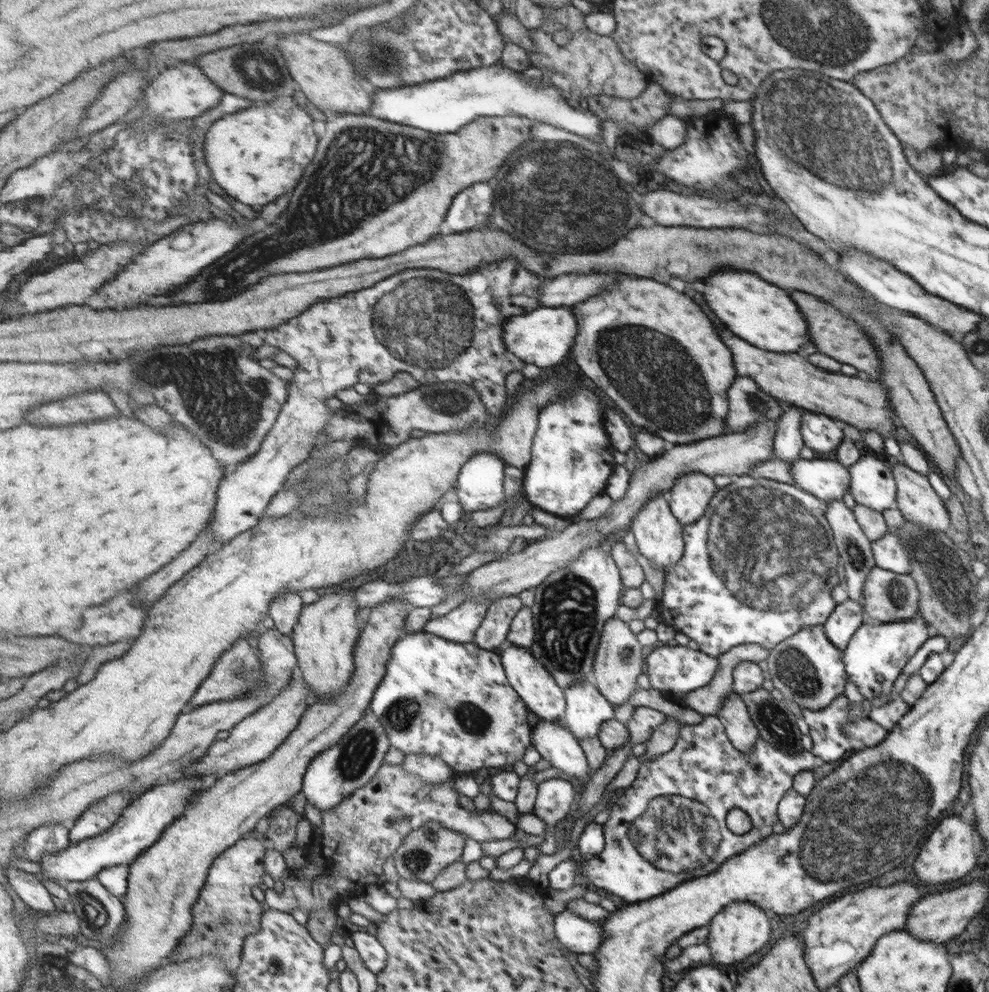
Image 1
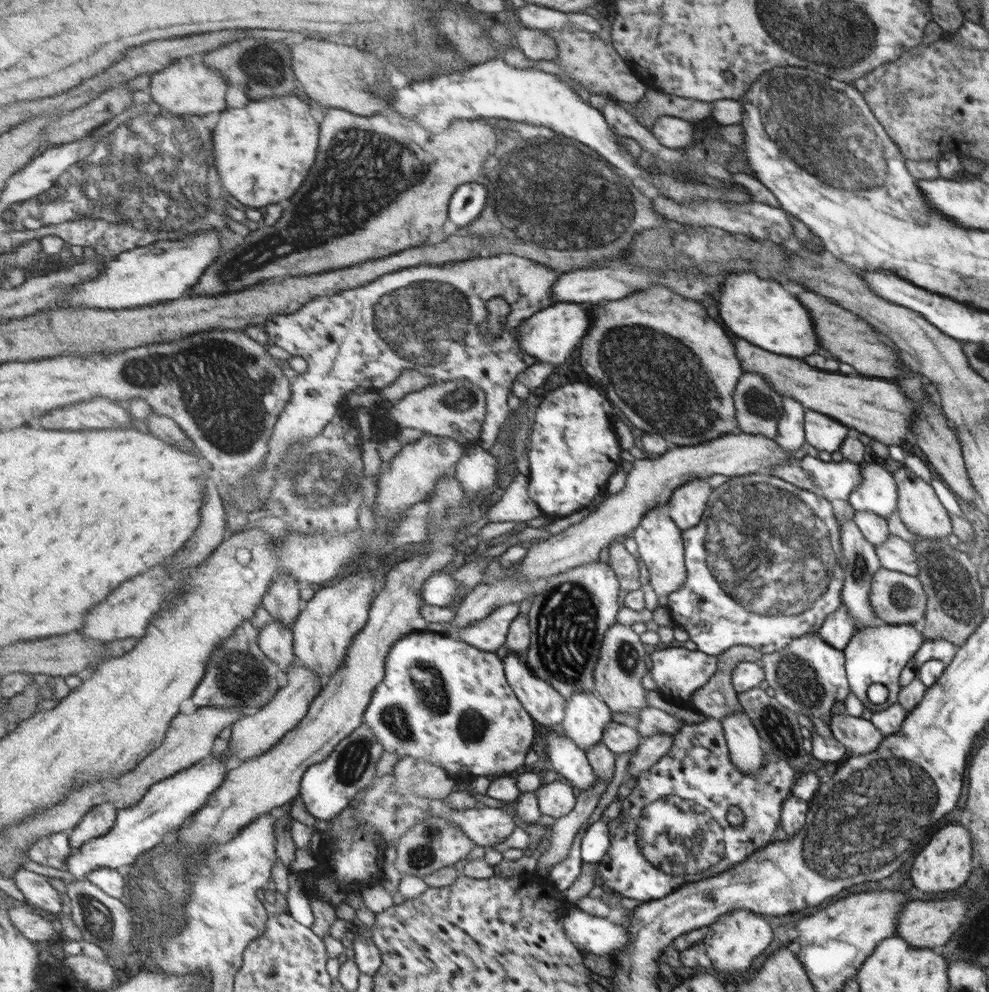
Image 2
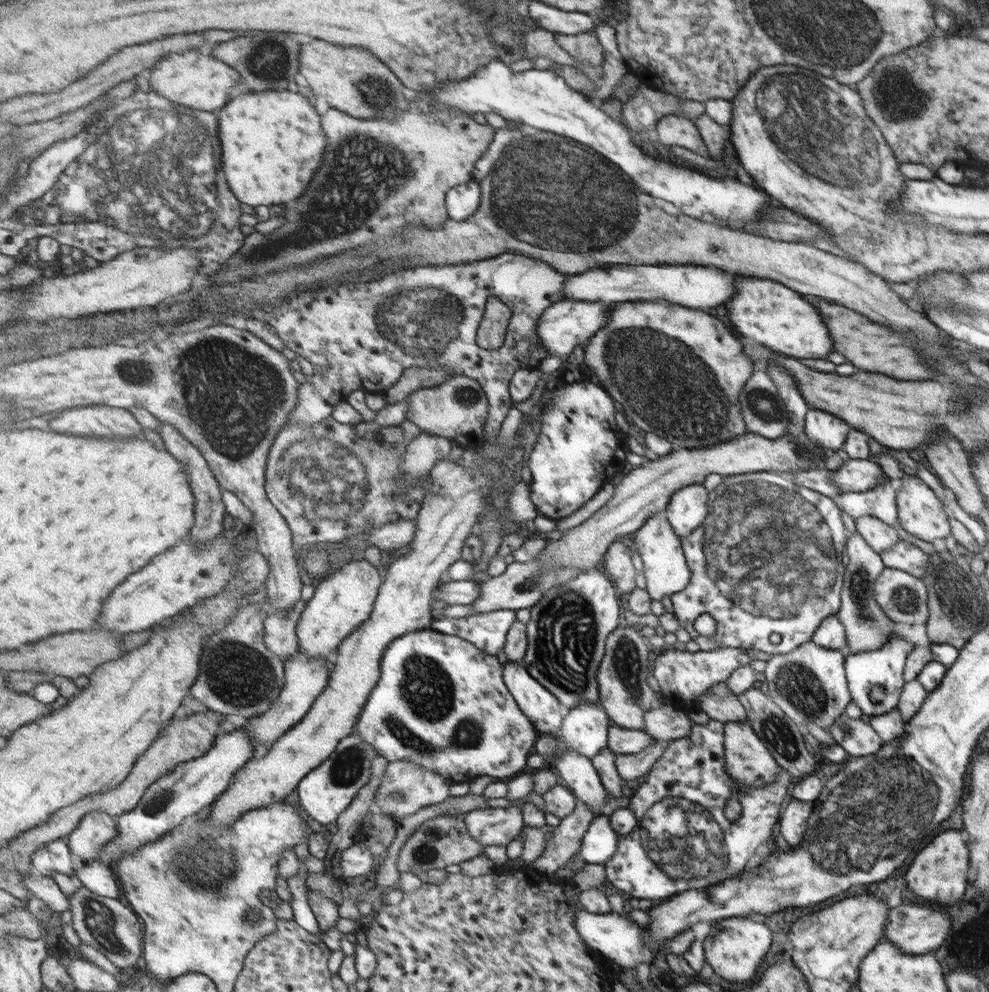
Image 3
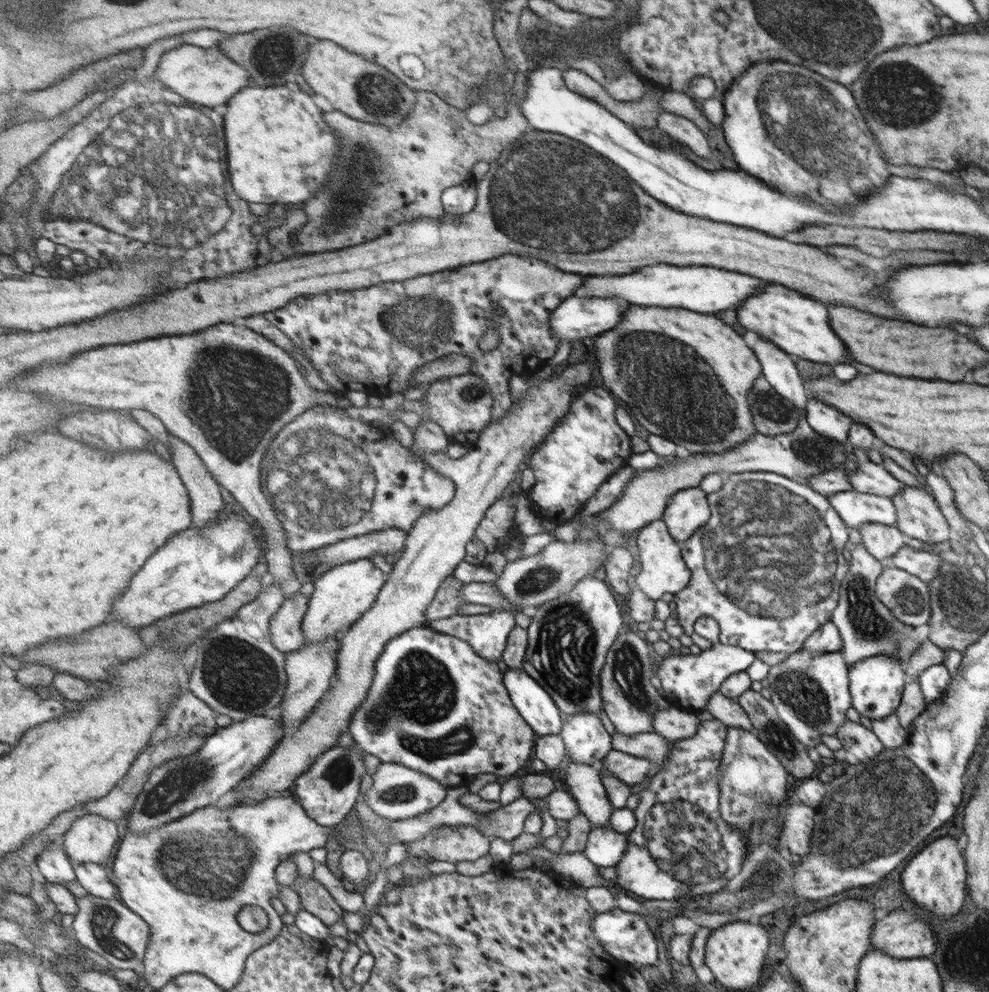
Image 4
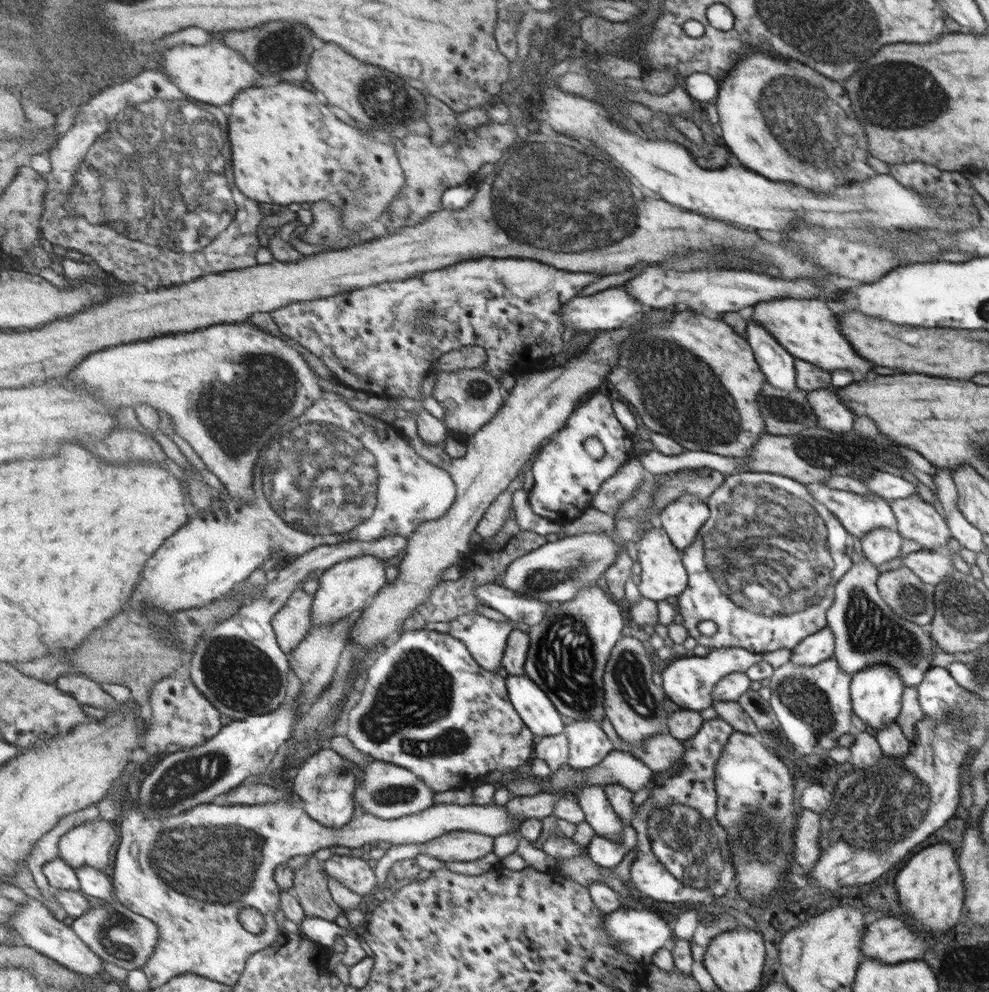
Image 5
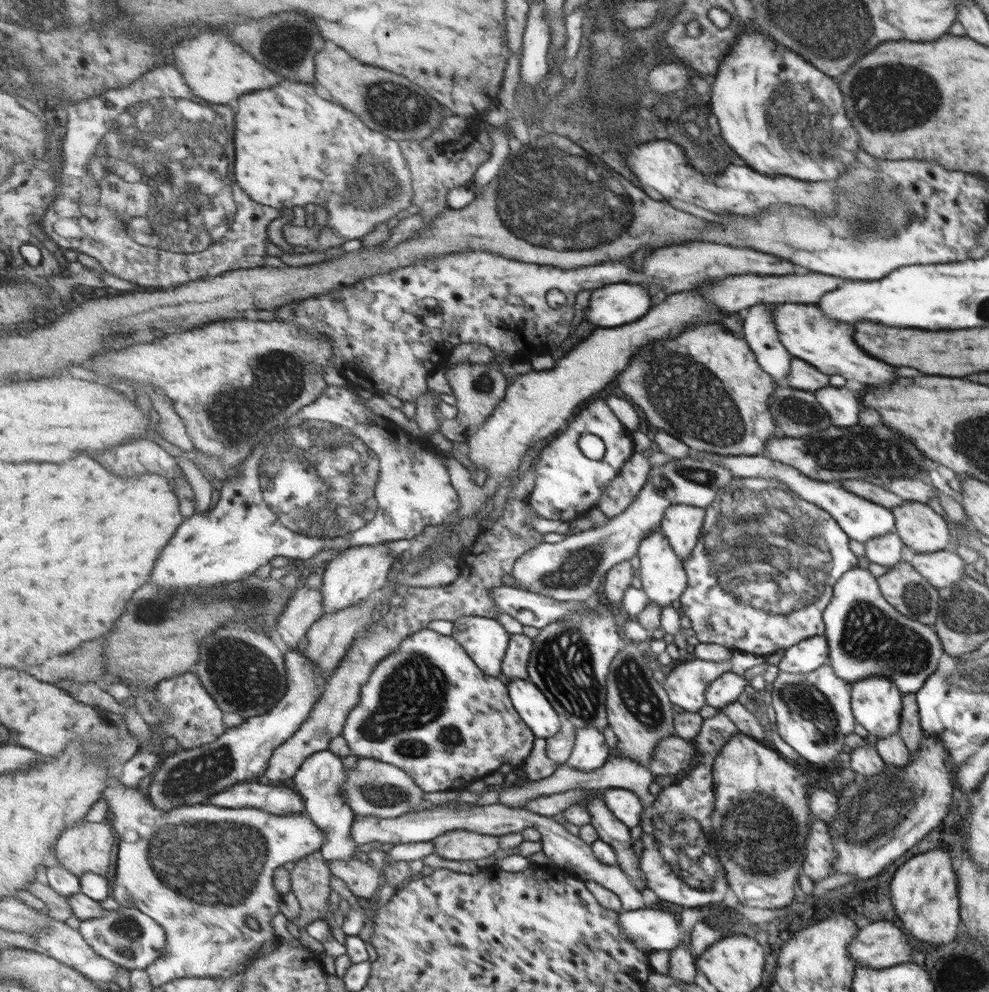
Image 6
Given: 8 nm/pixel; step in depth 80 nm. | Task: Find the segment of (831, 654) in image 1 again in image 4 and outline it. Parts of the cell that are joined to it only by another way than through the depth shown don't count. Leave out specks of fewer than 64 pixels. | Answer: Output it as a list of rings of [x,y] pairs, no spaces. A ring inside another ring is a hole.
[[[805,649],[788,654],[785,660],[769,667],[767,673],[767,688],[770,690],[776,716],[780,718],[794,737],[807,749],[822,743],[820,736],[834,736],[837,726],[845,719],[845,713],[851,707],[850,694],[848,691],[848,672],[842,654],[839,651],[828,653],[810,653]]]

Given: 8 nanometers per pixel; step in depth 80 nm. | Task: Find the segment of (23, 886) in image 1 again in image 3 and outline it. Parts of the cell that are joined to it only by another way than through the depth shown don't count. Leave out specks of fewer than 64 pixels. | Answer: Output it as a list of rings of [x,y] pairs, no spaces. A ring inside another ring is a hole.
[[[29,876],[24,877],[24,883],[33,897],[43,901],[54,912],[65,912],[73,910],[71,907],[70,896],[65,896],[65,892],[59,888],[59,884],[50,876]]]

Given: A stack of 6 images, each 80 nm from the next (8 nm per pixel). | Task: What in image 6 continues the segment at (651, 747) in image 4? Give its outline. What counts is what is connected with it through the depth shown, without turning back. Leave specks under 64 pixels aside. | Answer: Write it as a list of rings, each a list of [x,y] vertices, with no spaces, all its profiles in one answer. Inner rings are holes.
[[[675,735],[659,740],[653,758],[648,764],[648,770],[654,776],[675,774],[691,764],[694,748],[690,741]]]

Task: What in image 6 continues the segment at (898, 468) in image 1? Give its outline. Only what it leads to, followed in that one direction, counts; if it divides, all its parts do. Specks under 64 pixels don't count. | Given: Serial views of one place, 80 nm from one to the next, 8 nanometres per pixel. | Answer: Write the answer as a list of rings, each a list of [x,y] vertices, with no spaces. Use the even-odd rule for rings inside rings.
[[[907,501],[890,509],[895,534],[910,553],[930,553],[945,550],[949,530],[941,515],[937,516],[925,503]]]

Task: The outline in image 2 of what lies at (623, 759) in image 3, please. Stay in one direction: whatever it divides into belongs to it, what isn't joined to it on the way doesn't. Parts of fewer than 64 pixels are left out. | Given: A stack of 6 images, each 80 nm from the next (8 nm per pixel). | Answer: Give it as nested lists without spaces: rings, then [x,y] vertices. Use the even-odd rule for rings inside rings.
[[[663,733],[642,739],[637,746],[636,753],[629,759],[626,768],[627,776],[636,777],[641,771],[652,767],[671,745],[672,736]]]

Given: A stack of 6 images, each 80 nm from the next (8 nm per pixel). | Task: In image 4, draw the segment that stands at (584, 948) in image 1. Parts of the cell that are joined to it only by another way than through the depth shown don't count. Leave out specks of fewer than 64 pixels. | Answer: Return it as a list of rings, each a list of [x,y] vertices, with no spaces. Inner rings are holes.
[[[613,907],[604,913],[597,913],[591,923],[594,936],[597,937],[602,948],[609,952],[611,957],[631,968],[639,968],[643,965],[655,966],[657,963],[657,944],[651,929],[641,915],[625,912]]]

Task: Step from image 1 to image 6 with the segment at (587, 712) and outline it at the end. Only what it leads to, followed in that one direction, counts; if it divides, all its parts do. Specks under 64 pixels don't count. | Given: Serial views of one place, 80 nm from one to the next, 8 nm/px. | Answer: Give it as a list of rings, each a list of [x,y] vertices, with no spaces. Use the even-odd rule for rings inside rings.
[[[592,726],[575,727],[575,748],[568,763],[575,770],[586,773],[601,766],[612,752],[600,730]]]

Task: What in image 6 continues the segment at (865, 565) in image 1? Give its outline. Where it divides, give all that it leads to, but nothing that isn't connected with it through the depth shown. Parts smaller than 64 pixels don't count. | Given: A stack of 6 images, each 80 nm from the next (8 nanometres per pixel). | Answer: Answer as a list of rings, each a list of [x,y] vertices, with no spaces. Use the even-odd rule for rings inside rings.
[[[852,568],[842,574],[833,586],[833,598],[822,612],[825,631],[822,633],[828,644],[828,660],[835,676],[847,684],[858,682],[869,675],[881,675],[894,681],[900,693],[912,695],[926,682],[937,668],[941,656],[941,643],[933,630],[919,621],[903,616],[883,596],[878,588],[877,578],[868,569]]]

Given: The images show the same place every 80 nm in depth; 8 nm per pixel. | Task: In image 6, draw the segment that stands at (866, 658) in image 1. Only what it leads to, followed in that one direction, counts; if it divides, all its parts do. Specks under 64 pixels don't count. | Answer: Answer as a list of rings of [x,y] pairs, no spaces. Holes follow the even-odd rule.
[[[869,675],[849,687],[850,709],[856,723],[878,739],[898,730],[902,698],[894,681],[881,675]]]

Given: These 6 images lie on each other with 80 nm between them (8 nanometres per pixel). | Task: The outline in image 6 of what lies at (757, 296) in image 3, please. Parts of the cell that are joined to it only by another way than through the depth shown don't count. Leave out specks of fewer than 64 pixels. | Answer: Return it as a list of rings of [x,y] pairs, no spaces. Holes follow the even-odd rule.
[[[779,303],[772,308],[772,319],[778,340],[786,352],[793,358],[815,364],[823,374],[839,374],[845,380],[855,380],[863,386],[879,386],[889,384],[895,374],[893,368],[877,362],[871,356],[865,356],[849,336],[853,336],[854,328],[851,323],[830,319],[815,304]]]

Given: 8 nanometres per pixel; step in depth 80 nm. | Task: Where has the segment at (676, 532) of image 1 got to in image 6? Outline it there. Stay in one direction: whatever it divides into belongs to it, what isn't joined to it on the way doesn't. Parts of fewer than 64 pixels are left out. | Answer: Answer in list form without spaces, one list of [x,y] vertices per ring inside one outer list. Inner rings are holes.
[[[651,532],[642,539],[637,558],[639,568],[636,574],[649,602],[661,608],[681,596],[685,588],[685,572],[664,534]]]

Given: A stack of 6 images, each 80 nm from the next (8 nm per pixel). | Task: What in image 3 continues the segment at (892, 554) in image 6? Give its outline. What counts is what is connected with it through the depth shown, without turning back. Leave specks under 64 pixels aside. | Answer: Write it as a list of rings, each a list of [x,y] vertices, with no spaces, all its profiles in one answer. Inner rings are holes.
[[[860,516],[854,520],[854,525],[856,532],[878,554],[900,539],[892,526],[874,516]]]

